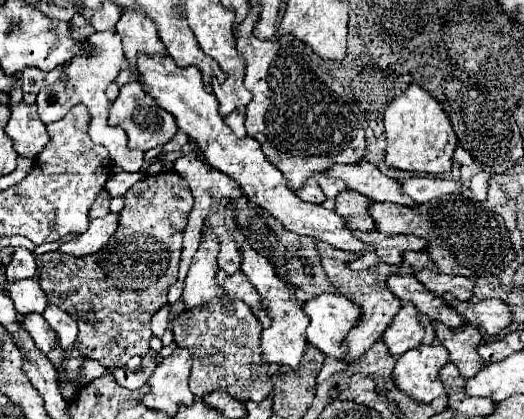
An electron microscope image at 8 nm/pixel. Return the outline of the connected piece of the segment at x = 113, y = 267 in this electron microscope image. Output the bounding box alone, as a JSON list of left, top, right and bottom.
[36,170,192,368]

